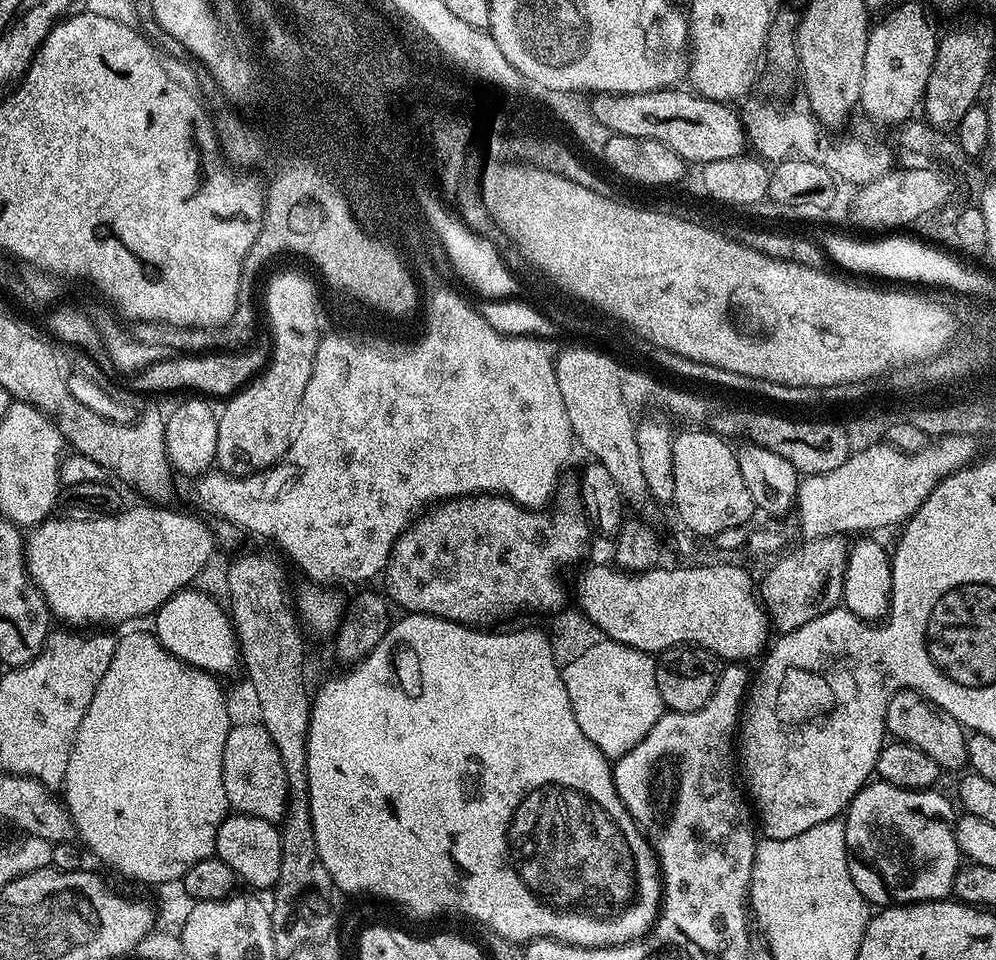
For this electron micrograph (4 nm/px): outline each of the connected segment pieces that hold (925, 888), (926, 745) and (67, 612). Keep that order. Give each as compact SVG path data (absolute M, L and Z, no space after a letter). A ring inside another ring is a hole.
M877 779L869 782L850 801L843 817L848 835L854 886L864 893L869 905L918 904L921 900L943 900L952 896L956 871L962 866L962 853L956 841L952 804L937 790L899 788Z
M900 688L889 696L886 701L886 722L885 729L895 739L905 740L907 744L918 746L934 762L939 764L941 769L964 768L968 762L968 736L963 724L960 724L942 706L938 706L930 697L916 692L913 688Z
M148 506L148 507L152 507L152 508L128 508L128 507L125 507L123 510L121 510L115 514L96 514L96 515L93 515L91 518L84 518L84 519L88 519L88 520L71 520L71 518L68 516L58 517L59 515L57 515L55 518L49 518L47 520L43 520L43 522L41 524L36 525L35 528L31 529L31 531L29 531L27 533L27 536L26 536L26 563L28 565L28 574L29 574L29 576L31 576L31 578L35 582L35 584L37 586L39 586L40 592L43 593L43 595L44 595L45 602L48 603L49 613L51 613L51 615L53 617L55 617L55 619L57 616L58 619L65 620L65 622L68 623L65 625L75 626L77 629L84 630L84 629L87 629L89 626L112 626L112 625L108 625L108 624L124 624L127 622L127 620L138 619L139 616L151 617L155 612L157 612L157 610L159 608L161 608L161 606L163 604L165 604L168 601L169 598L171 598L175 594L175 592L185 591L185 589L187 589L189 587L189 585L191 585L188 583L190 583L191 580L194 579L195 576L198 575L199 572L202 571L203 568L207 566L208 559L210 559L212 556L212 551L215 550L216 544L218 545L217 537L214 535L213 529L210 527L210 524L209 524L209 528L208 528L208 524L206 521L199 520L198 517L191 516L191 514L188 512L175 512L174 509L168 508L168 507L172 507L172 506Z

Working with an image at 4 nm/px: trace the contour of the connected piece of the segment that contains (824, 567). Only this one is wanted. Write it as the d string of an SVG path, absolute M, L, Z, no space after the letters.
M839 533L836 535L822 535L805 539L802 546L796 547L792 552L776 561L765 574L762 582L758 584L758 596L764 605L771 625L779 629L779 633L793 632L806 622L813 621L823 613L837 607L843 599L844 572L847 560L848 544L845 537Z

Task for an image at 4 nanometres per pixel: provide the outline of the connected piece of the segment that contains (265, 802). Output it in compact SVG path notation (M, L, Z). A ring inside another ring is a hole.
M233 723L229 727L226 746L222 750L222 786L226 786L229 809L263 820L283 821L288 803L286 766L282 766L278 746L274 746L274 738L266 734L263 724Z

